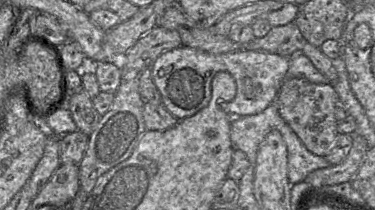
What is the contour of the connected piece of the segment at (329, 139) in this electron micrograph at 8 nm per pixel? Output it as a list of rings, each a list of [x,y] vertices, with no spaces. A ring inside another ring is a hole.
[[[287,78],[277,95],[278,112],[283,120],[295,132],[308,151],[325,157],[338,136],[335,108],[338,96],[333,84],[314,84],[303,78]]]

